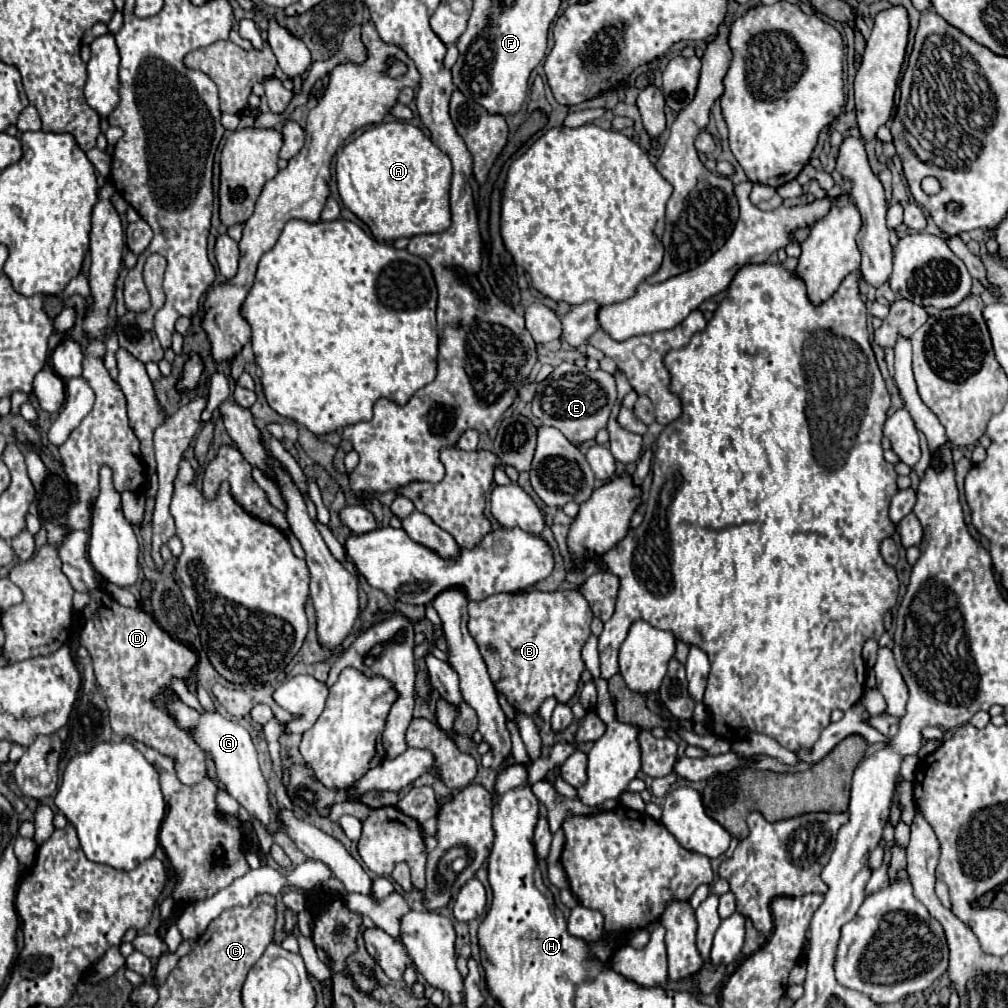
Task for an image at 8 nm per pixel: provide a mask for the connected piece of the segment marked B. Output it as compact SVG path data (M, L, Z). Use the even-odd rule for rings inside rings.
M530 591L524 595L498 593L482 601L470 601L468 615L468 631L480 645L482 657L488 665L488 673L496 689L500 689L516 709L534 715L546 697L554 695L560 703L566 703L576 693L580 673L584 671L580 651L590 637L590 621L594 617L588 601L582 597L580 591Z

